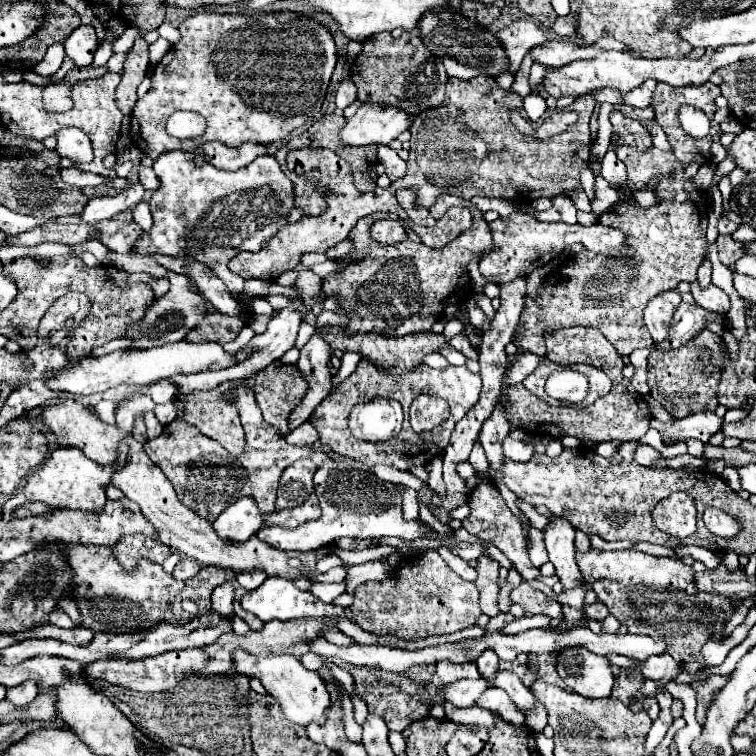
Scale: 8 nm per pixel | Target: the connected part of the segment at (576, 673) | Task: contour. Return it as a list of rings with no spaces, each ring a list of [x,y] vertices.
[[[583,648],[563,650],[557,672],[573,692],[585,698],[607,698],[615,682],[609,660]]]

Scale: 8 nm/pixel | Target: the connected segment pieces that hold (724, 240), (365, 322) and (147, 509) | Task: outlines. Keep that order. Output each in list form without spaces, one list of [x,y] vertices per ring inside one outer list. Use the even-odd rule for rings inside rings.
[[[719,234],[717,246],[719,246],[719,260],[721,260],[721,264],[725,264],[735,274],[735,262],[741,256],[745,256],[745,244],[743,242],[735,242],[731,236],[721,236]]]
[[[470,202],[469,207],[473,209],[473,226],[437,250],[427,248],[413,230],[407,230],[407,238],[403,242],[383,246],[371,238],[369,228],[379,219],[396,217],[377,212],[361,218],[349,234],[355,244],[353,254],[349,254],[349,262],[347,258],[339,260],[345,264],[345,270],[339,274],[329,274],[323,280],[325,294],[337,294],[341,312],[345,310],[343,314],[349,316],[349,324],[345,328],[351,332],[373,330],[377,334],[401,338],[409,332],[429,330],[443,316],[443,308],[447,304],[463,304],[469,296],[469,260],[475,256],[481,258],[493,246],[489,226],[481,218],[481,212],[473,208]]]
[[[129,438],[129,454],[127,454],[125,466],[121,470],[117,470],[117,474],[113,474],[111,484],[115,488],[119,488],[129,500],[133,500],[141,506],[141,512],[145,514],[145,518],[149,522],[153,522],[153,526],[159,532],[159,540],[163,544],[167,544],[169,548],[173,548],[173,550],[177,550],[177,552],[181,552],[181,554],[185,554],[185,556],[189,556],[197,562],[203,562],[203,564],[223,566],[223,568],[231,568],[235,572],[243,572],[243,570],[251,570],[251,568],[265,568],[267,576],[303,578],[301,570],[315,572],[315,560],[329,554],[325,548],[313,550],[313,552],[283,552],[283,550],[275,550],[269,544],[261,542],[257,536],[253,536],[253,538],[249,538],[247,542],[241,542],[241,544],[221,540],[207,520],[199,518],[193,510],[183,506],[183,502],[177,498],[171,482],[165,478],[161,468],[155,466],[149,460],[149,456],[143,450],[143,444],[137,442],[135,438]],[[291,556],[299,558],[303,564],[299,568],[289,566],[287,560]]]

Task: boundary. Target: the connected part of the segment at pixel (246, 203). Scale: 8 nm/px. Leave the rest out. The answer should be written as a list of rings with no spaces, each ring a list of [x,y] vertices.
[[[171,150],[161,154],[153,162],[153,170],[159,178],[159,188],[151,196],[151,214],[153,228],[143,232],[135,244],[133,252],[137,254],[163,254],[175,258],[191,258],[207,268],[211,268],[231,292],[241,292],[243,282],[235,282],[235,274],[227,268],[229,260],[239,252],[257,252],[263,242],[267,242],[273,234],[277,234],[285,226],[287,214],[293,210],[293,184],[279,168],[273,156],[259,156],[251,164],[239,170],[217,170],[209,162],[203,162],[199,168],[195,166],[195,156],[191,152]]]

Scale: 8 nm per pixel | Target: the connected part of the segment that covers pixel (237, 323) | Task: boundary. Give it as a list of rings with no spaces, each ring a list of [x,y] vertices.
[[[205,302],[205,318],[185,336],[187,342],[217,342],[225,344],[239,336],[245,326],[245,318],[221,314],[211,302]]]

